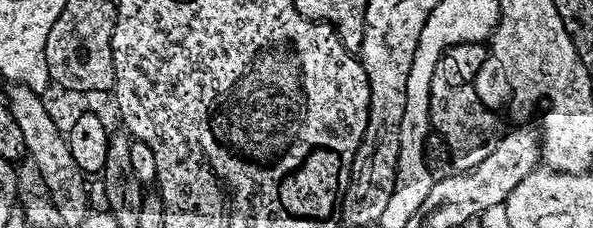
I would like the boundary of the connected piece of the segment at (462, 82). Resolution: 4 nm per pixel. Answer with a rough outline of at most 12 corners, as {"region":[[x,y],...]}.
{"region":[[451,45],[430,79],[430,125],[453,170],[478,167],[502,133],[476,94],[485,46]]}

